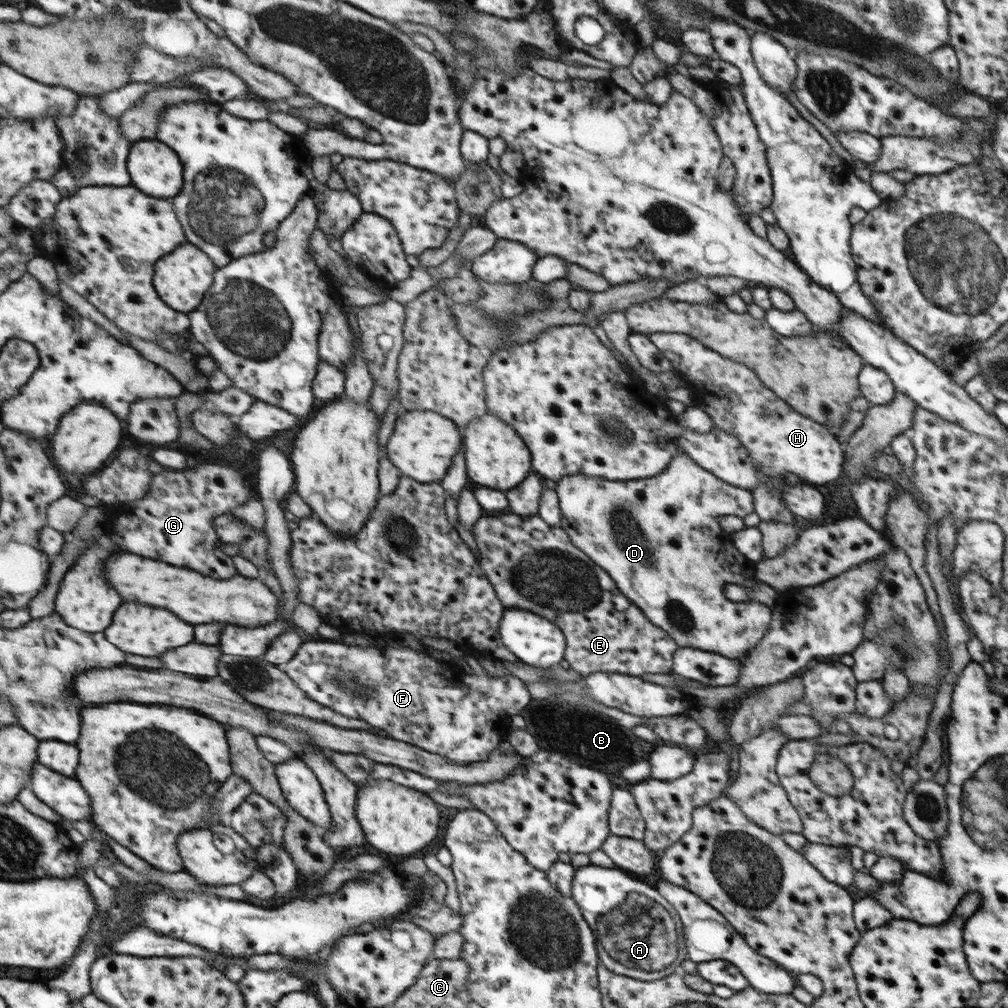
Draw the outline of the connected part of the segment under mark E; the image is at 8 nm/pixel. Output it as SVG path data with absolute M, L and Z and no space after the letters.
M536 515L481 516L471 527L479 551L478 566L488 577L496 596L505 608L517 607L537 613L563 631L565 660L581 676L596 672L614 672L629 676L670 673L672 656L679 646L663 629L653 625L641 608L629 602L616 587L615 581L571 543L564 529L548 526Z

